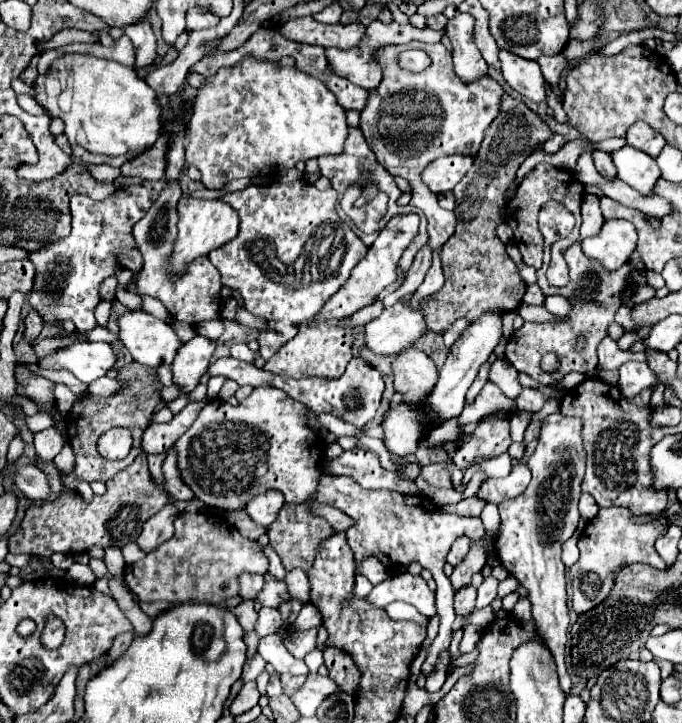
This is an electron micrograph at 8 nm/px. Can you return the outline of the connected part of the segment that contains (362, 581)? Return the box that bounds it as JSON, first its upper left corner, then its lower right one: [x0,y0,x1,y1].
[353,574,373,598]

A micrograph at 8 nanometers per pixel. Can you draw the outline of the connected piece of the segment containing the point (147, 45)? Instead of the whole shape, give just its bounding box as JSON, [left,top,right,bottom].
[123,18,157,66]

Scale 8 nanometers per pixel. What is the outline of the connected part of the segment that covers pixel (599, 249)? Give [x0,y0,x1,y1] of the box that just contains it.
[581,218,637,270]

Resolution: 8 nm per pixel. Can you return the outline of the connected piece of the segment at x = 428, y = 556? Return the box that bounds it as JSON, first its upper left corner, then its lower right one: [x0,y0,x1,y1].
[313,476,485,674]

